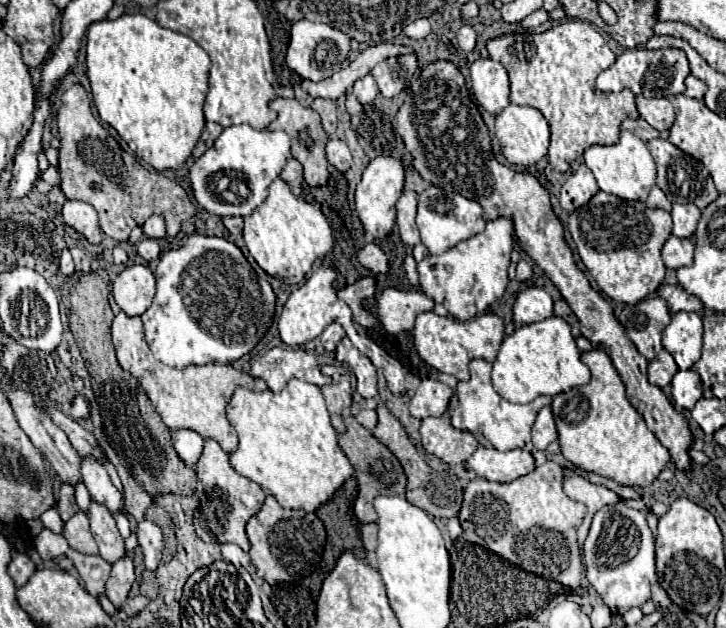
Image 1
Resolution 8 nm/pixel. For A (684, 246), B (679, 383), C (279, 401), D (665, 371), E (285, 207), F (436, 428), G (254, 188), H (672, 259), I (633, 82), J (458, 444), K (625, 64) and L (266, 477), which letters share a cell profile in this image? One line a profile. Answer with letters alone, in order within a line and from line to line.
A H
B
C L
D
E
F J
G
I K

